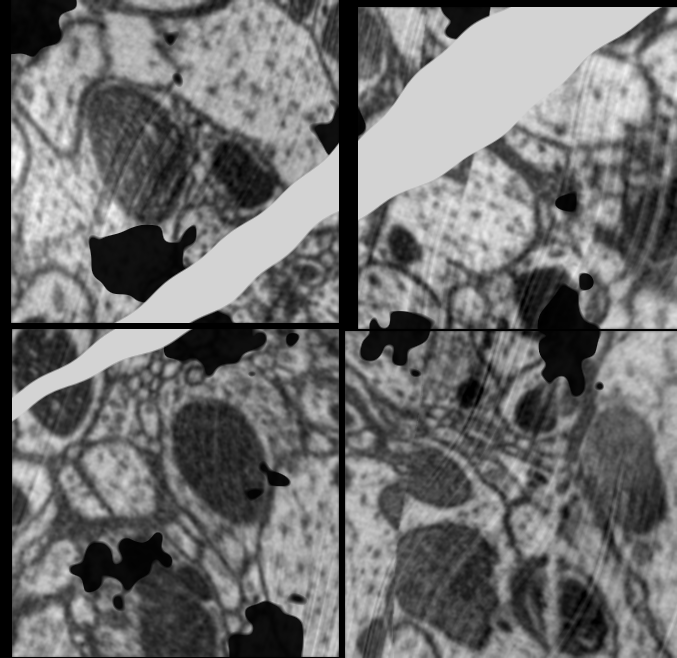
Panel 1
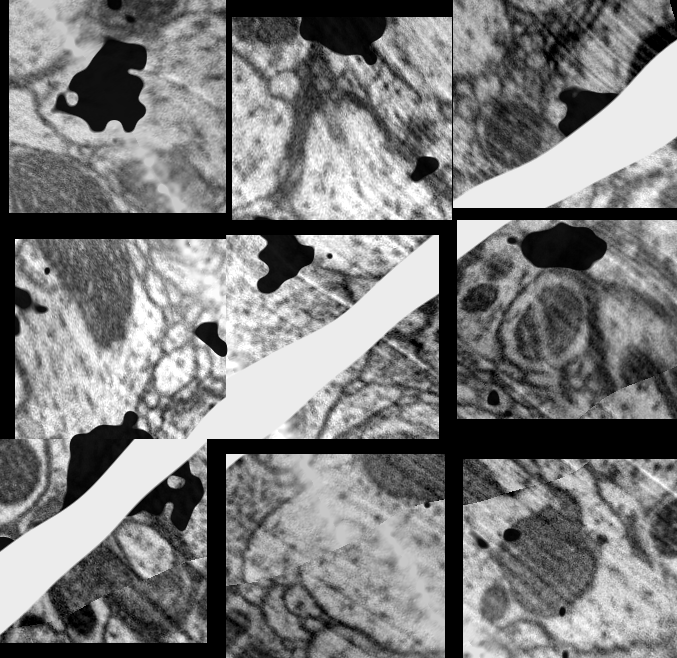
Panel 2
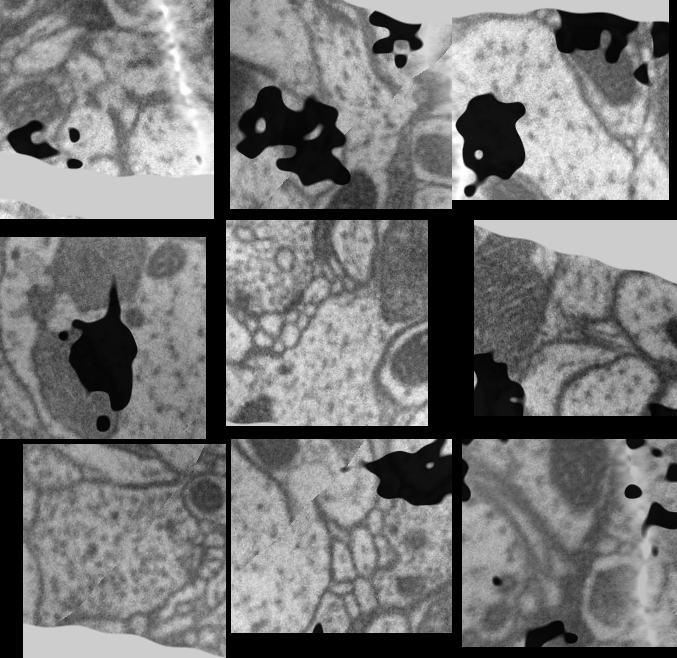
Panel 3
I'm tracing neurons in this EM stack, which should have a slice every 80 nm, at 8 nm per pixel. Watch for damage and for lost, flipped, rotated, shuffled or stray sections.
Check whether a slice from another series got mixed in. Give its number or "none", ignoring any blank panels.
none

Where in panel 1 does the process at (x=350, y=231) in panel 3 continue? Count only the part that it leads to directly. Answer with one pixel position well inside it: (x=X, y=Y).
(x=125, y=483)

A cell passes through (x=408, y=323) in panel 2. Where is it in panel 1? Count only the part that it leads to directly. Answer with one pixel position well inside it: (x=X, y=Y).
(x=471, y=307)

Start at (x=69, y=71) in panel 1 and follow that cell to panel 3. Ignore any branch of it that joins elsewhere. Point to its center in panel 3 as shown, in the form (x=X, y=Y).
(x=547, y=377)

